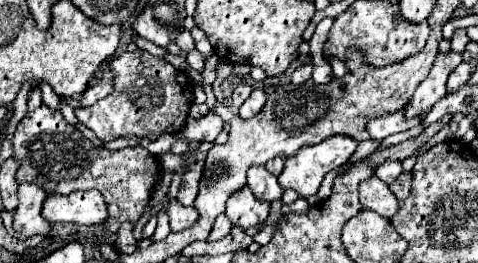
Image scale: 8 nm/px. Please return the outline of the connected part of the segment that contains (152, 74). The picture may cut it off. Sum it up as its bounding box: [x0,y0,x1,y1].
[74,51,194,141]

